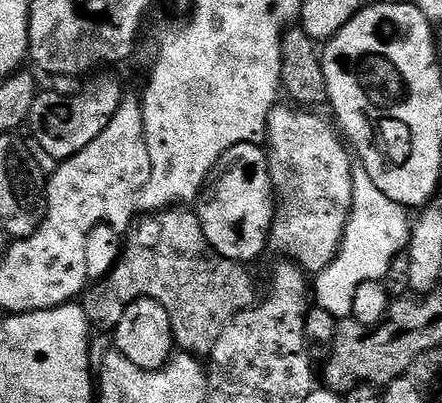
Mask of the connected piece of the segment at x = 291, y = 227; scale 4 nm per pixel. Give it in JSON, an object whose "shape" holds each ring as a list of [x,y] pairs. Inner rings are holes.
{"shape":[[[276,106],[267,116],[265,151],[275,187],[275,219],[271,221],[269,244],[283,255],[280,257],[318,274],[331,265],[343,244],[357,191],[356,165],[340,129],[319,113],[322,111],[290,107]]]}

